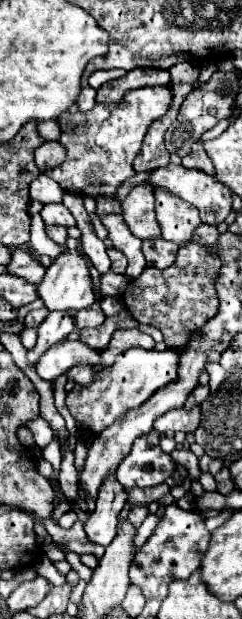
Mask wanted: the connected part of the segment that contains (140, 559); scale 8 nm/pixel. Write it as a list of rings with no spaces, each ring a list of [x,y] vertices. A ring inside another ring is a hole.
[[[166,506],[164,518],[158,522],[154,534],[146,546],[134,556],[130,566],[130,580],[136,584],[146,598],[164,600],[168,584],[176,578],[188,578],[198,566],[208,548],[210,532],[204,526],[204,518],[198,512],[186,512],[178,506]]]

